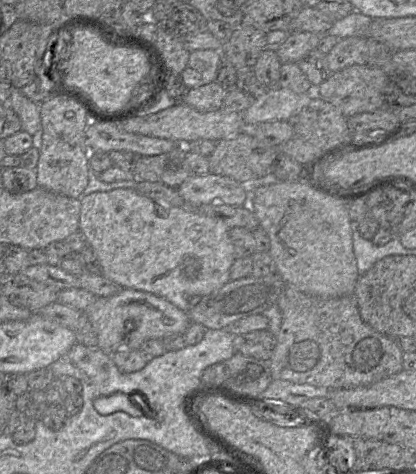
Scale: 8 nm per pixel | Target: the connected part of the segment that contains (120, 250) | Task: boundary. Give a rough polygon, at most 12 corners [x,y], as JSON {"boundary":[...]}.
{"boundary":[[129,188],[80,198],[101,274],[187,312],[230,281],[230,228]]}

